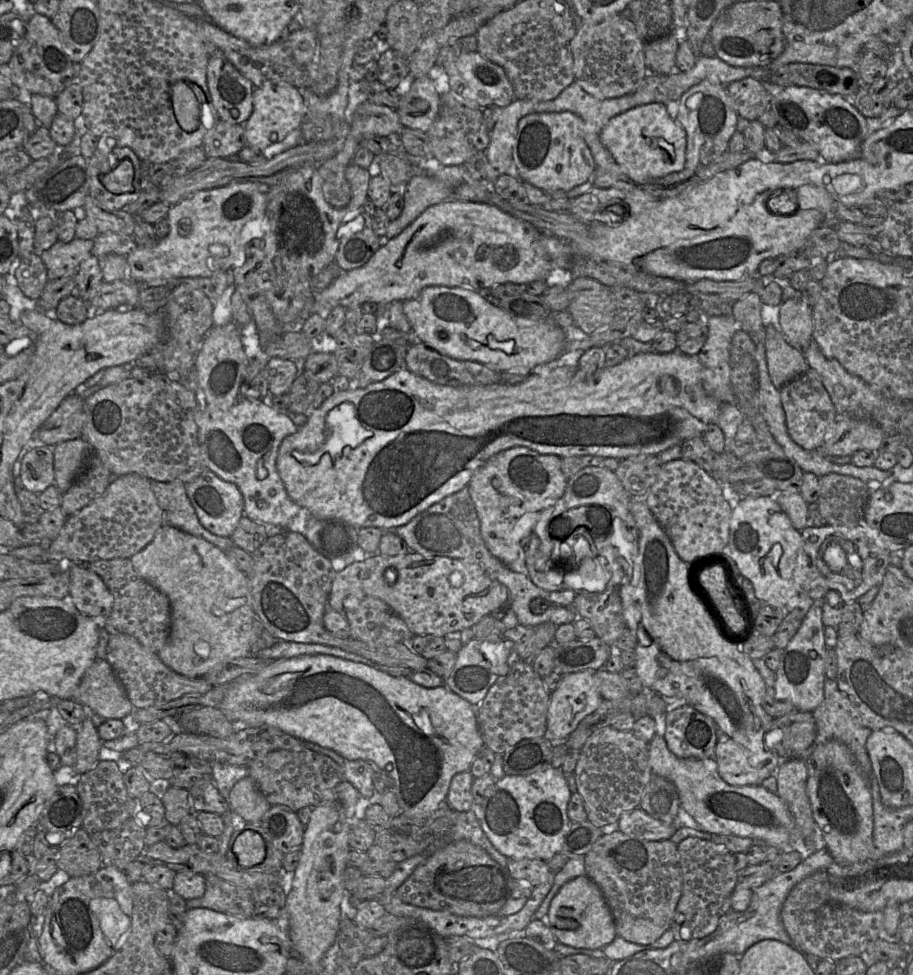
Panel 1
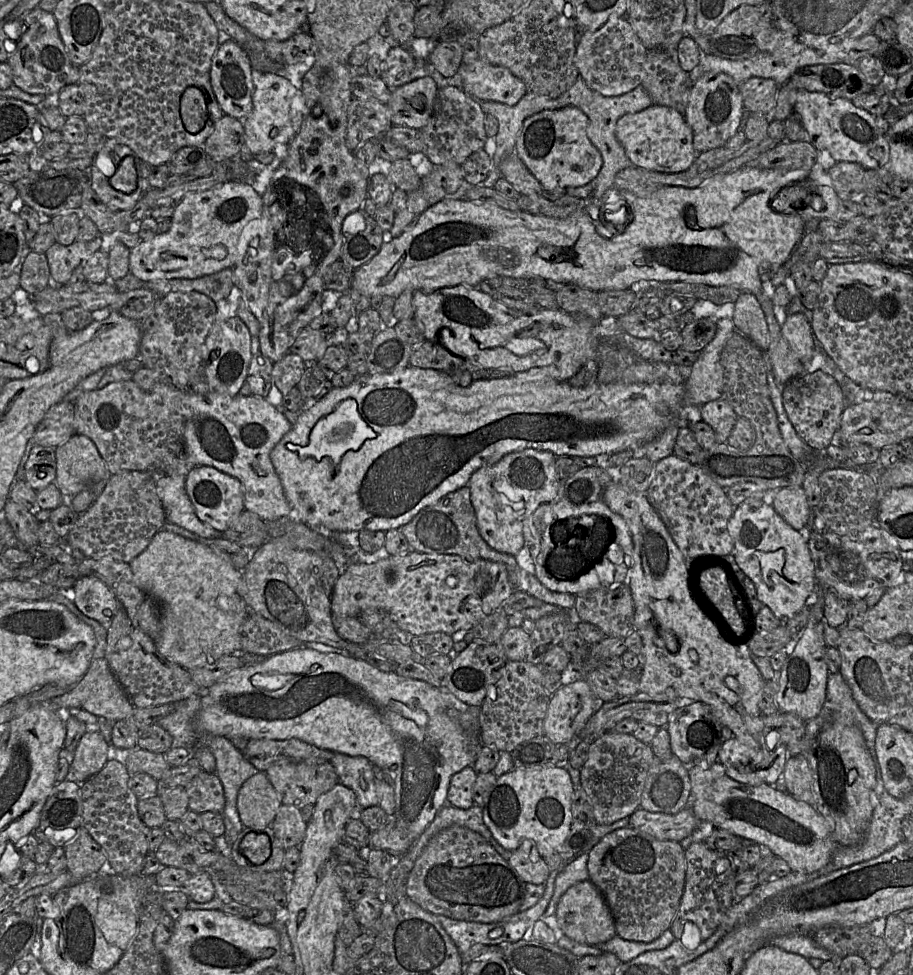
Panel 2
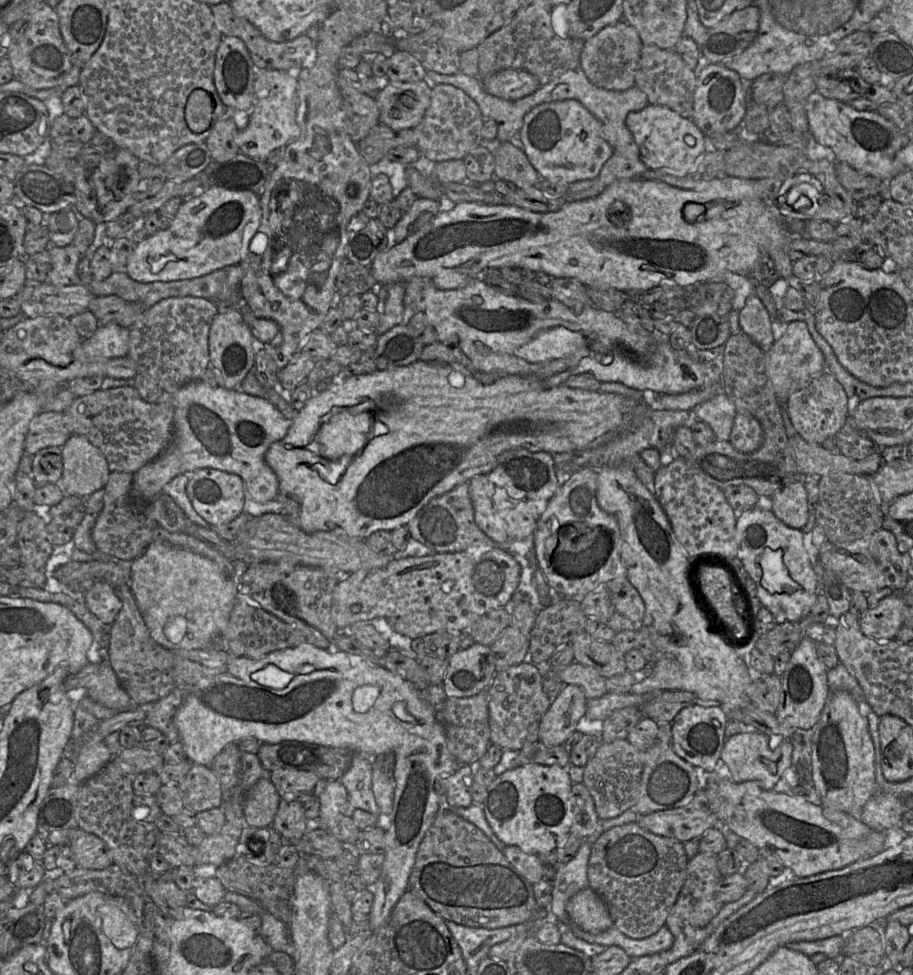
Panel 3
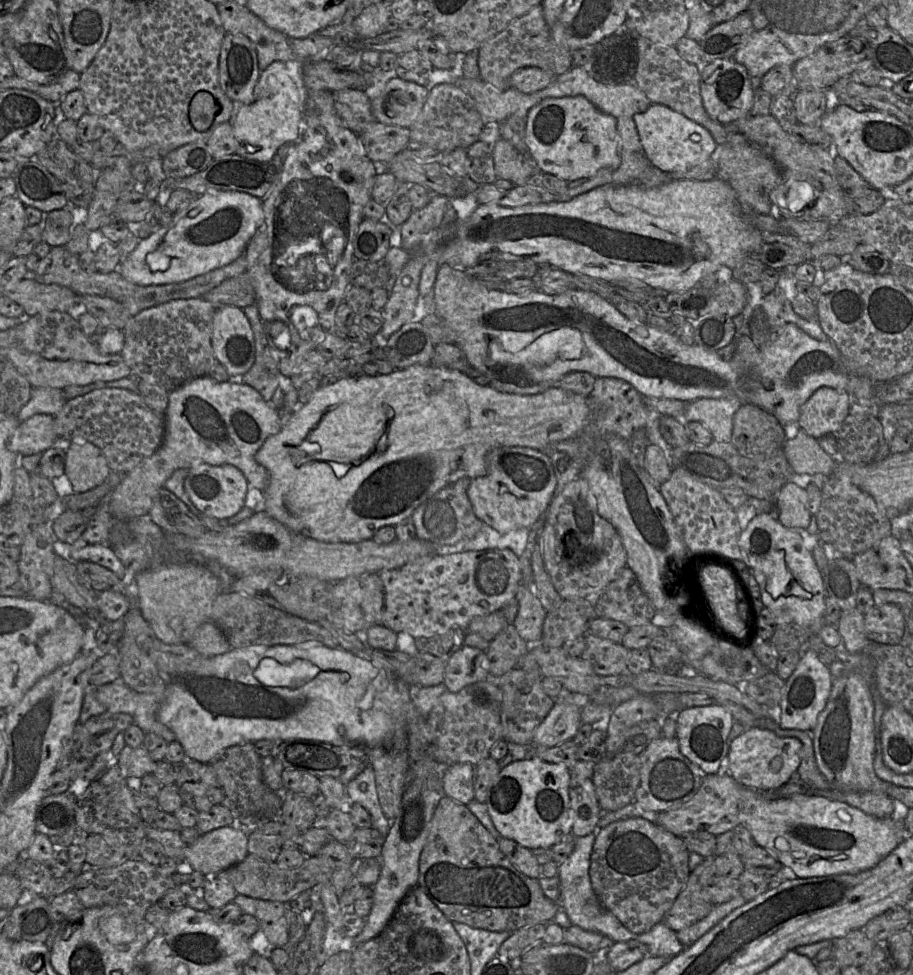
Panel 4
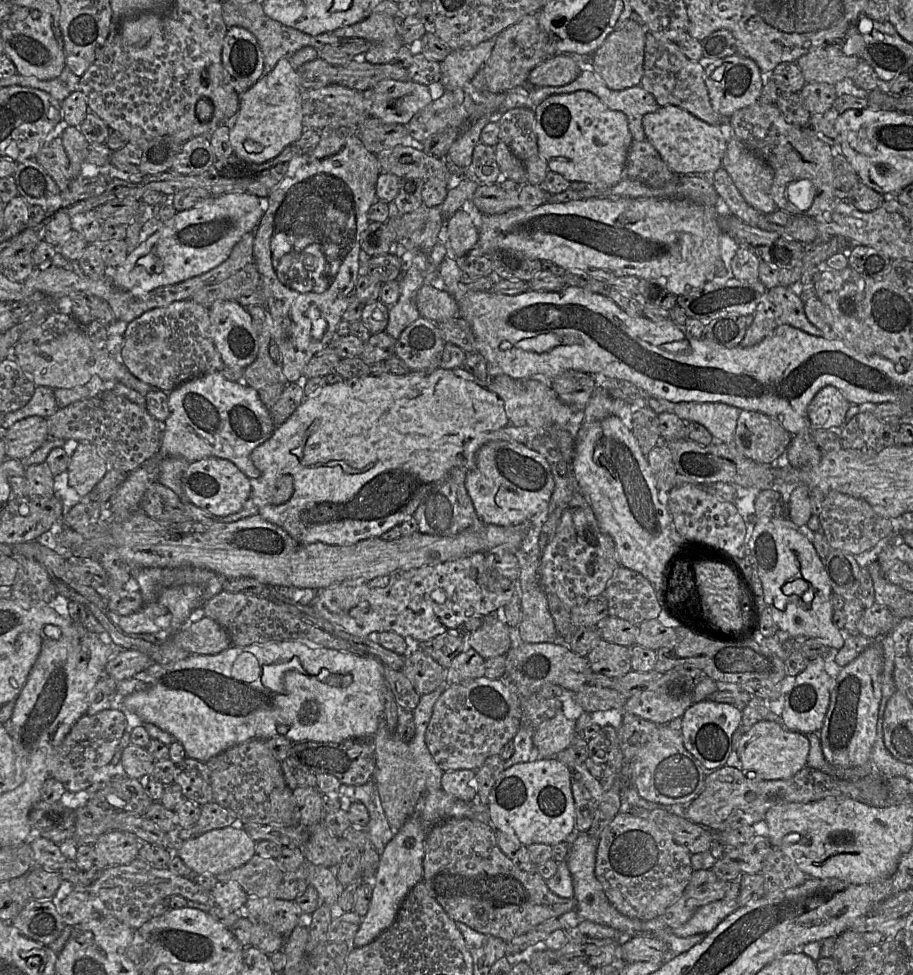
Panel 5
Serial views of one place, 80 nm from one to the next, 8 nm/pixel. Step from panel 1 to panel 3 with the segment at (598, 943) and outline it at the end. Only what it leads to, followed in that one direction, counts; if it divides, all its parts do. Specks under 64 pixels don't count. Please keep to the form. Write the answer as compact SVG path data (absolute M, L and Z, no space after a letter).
M590 886L569 899L566 911L569 919L586 932L599 933L614 925L606 904Z

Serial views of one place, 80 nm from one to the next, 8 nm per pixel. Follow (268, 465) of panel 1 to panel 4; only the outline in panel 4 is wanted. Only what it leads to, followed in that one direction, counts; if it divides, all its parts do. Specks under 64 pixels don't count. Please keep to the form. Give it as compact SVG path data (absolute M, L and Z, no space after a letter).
M204 376L190 380L169 393L168 408L165 413L165 433L162 444L150 457L123 476L122 481L110 493L110 513L117 520L131 520L147 515L159 492L171 474L180 468L207 463L211 465L231 464L245 476L250 487L264 492L269 482L269 473L255 460L255 454L266 439L278 433L284 418L279 411L266 402L252 387L238 380L218 382Z

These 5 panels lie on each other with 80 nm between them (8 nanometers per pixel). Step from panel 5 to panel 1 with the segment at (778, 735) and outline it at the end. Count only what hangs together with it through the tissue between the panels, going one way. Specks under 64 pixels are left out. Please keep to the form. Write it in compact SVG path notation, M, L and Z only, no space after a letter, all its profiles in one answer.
M731 738L717 742L714 759L721 778L733 786L761 785L764 779L775 774L782 762L788 760L767 750L766 742L760 750L748 751Z

